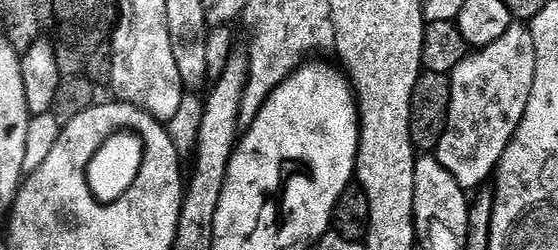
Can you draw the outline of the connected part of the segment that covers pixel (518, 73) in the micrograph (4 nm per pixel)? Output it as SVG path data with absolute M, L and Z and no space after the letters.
M515 23L496 39L496 43L471 52L448 74L450 79L450 110L444 135L440 139L436 156L438 162L467 191L474 191L487 184L498 168L498 160L504 155L508 143L514 138L518 124L524 119L528 99L532 95L532 83L536 75L536 47L525 24Z

